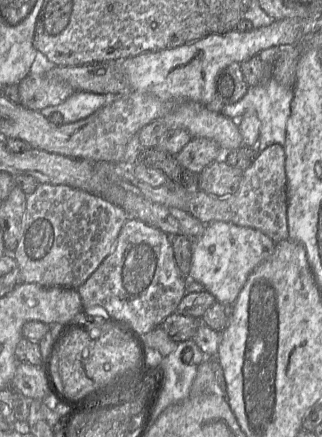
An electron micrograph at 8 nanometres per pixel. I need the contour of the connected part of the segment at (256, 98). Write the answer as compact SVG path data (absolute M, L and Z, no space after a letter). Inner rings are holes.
M274 79L249 87L245 96L238 102L226 105L222 113L228 118L238 120L244 115L256 115L260 120L259 139L255 146L256 152L263 151L272 144L285 145L287 121L291 114L291 104L294 98L294 88L280 85Z

